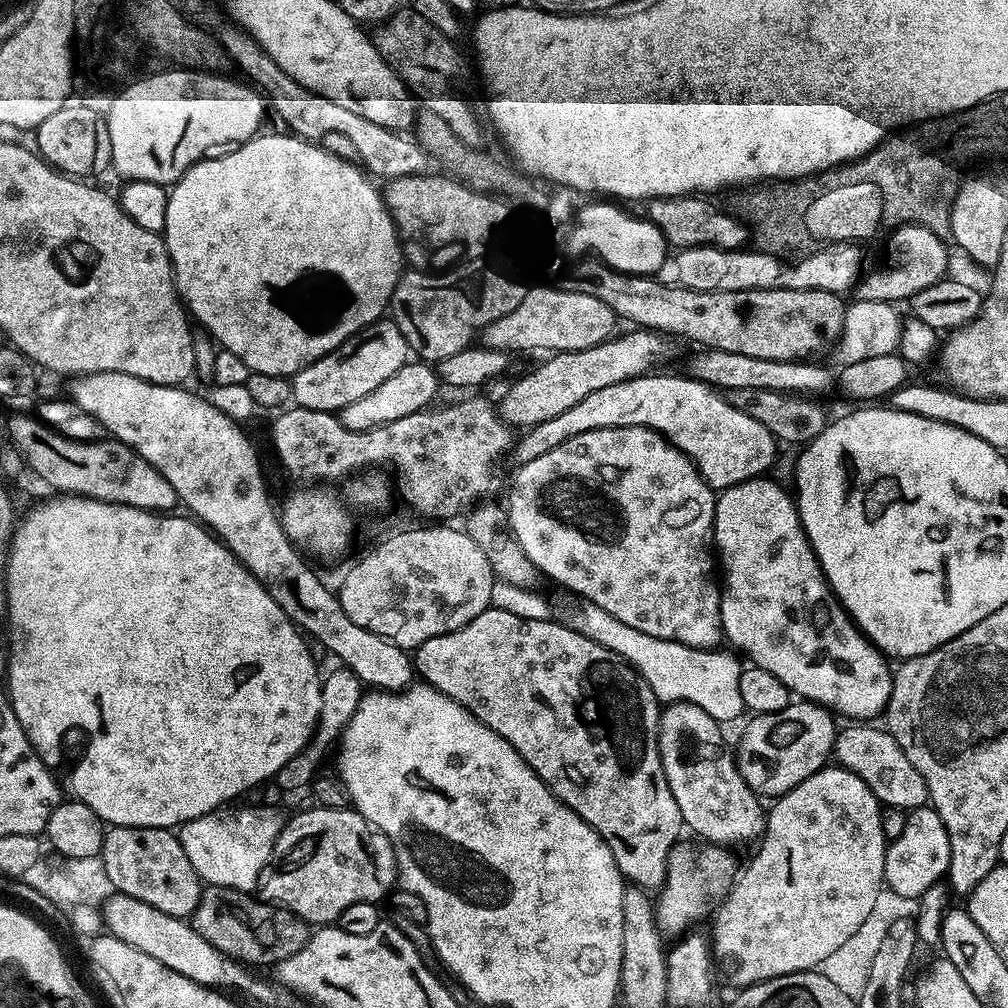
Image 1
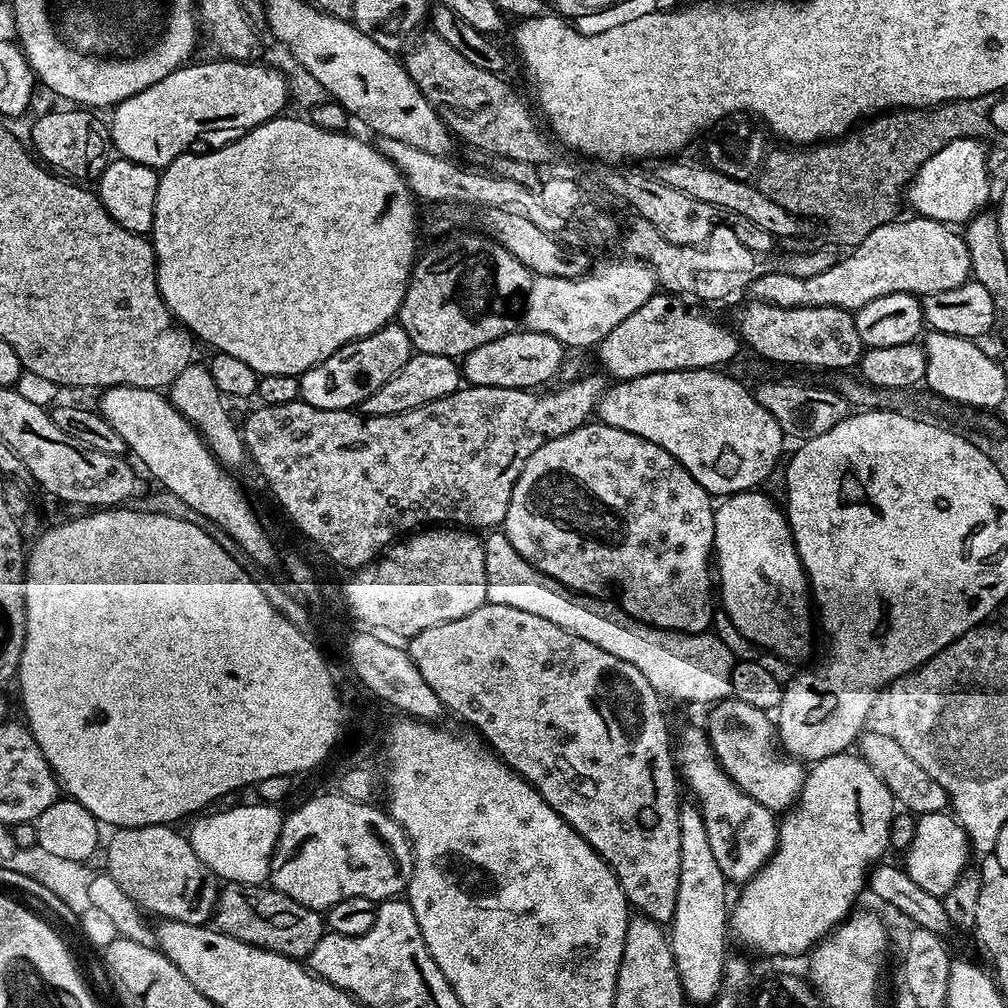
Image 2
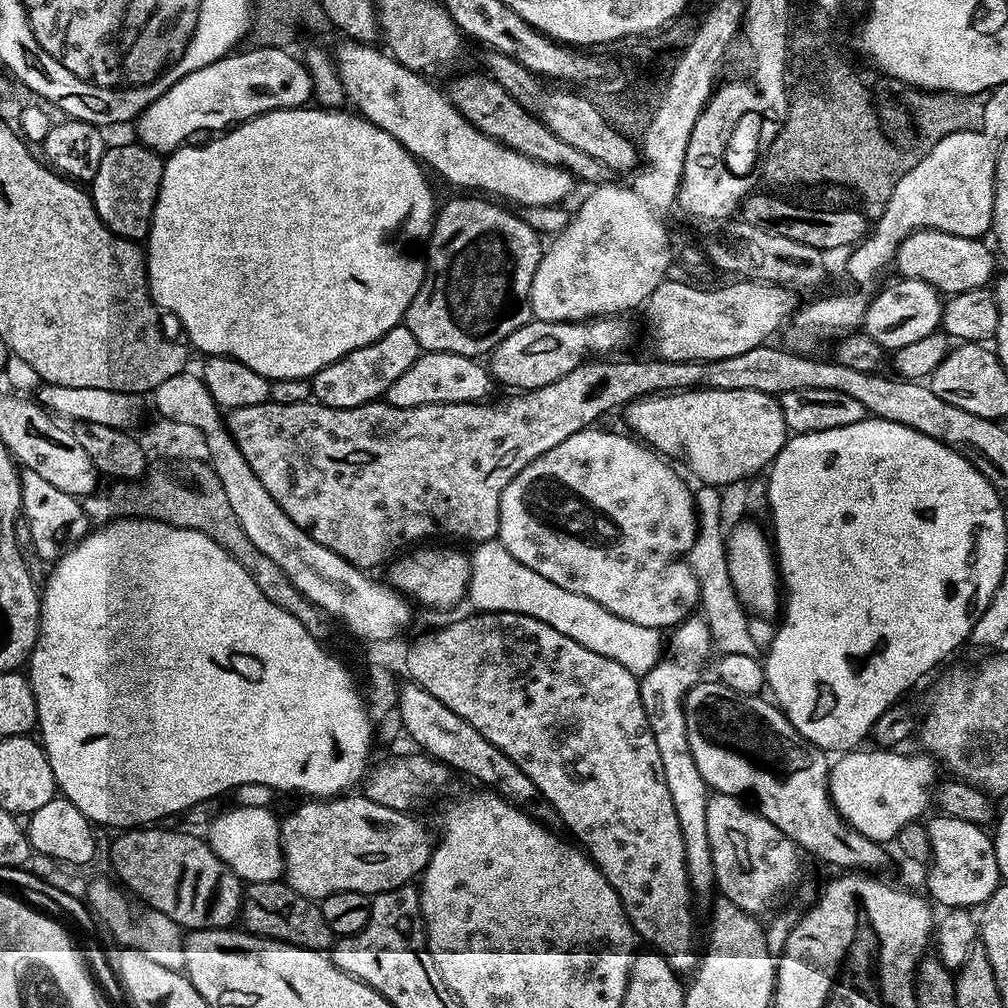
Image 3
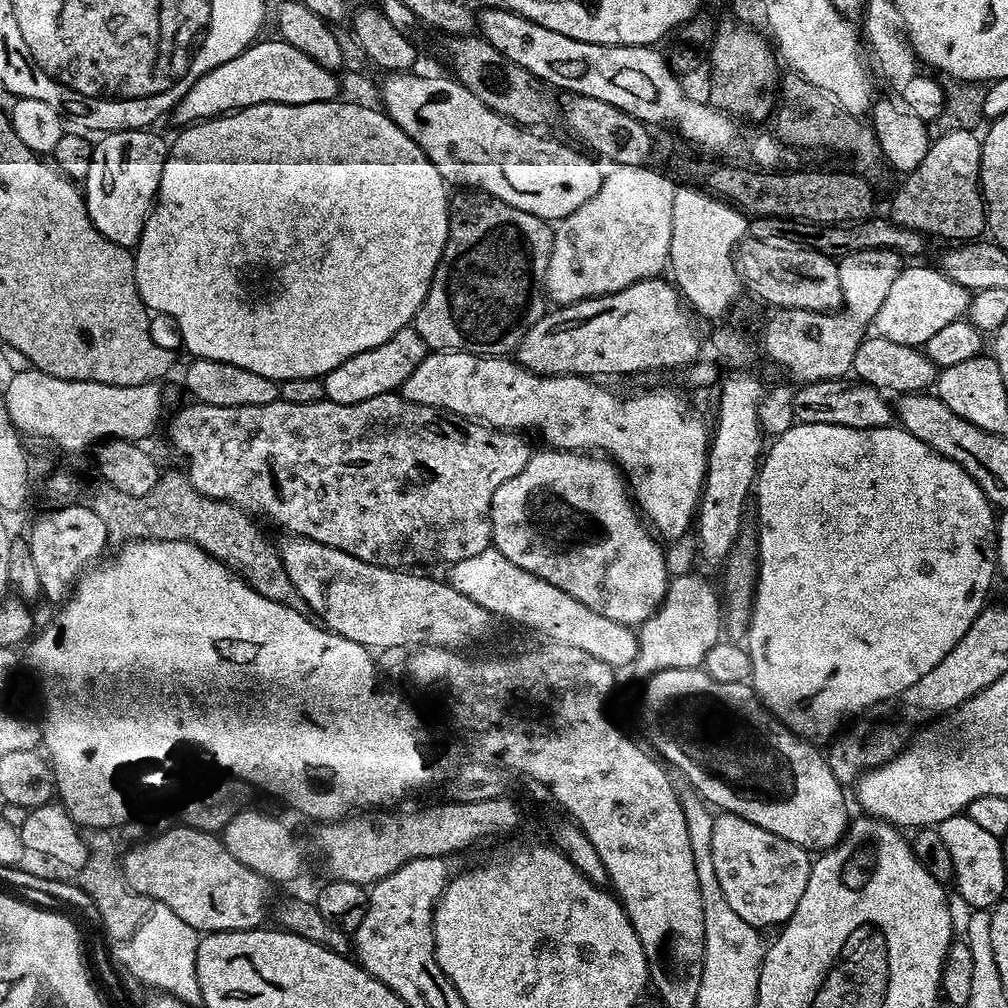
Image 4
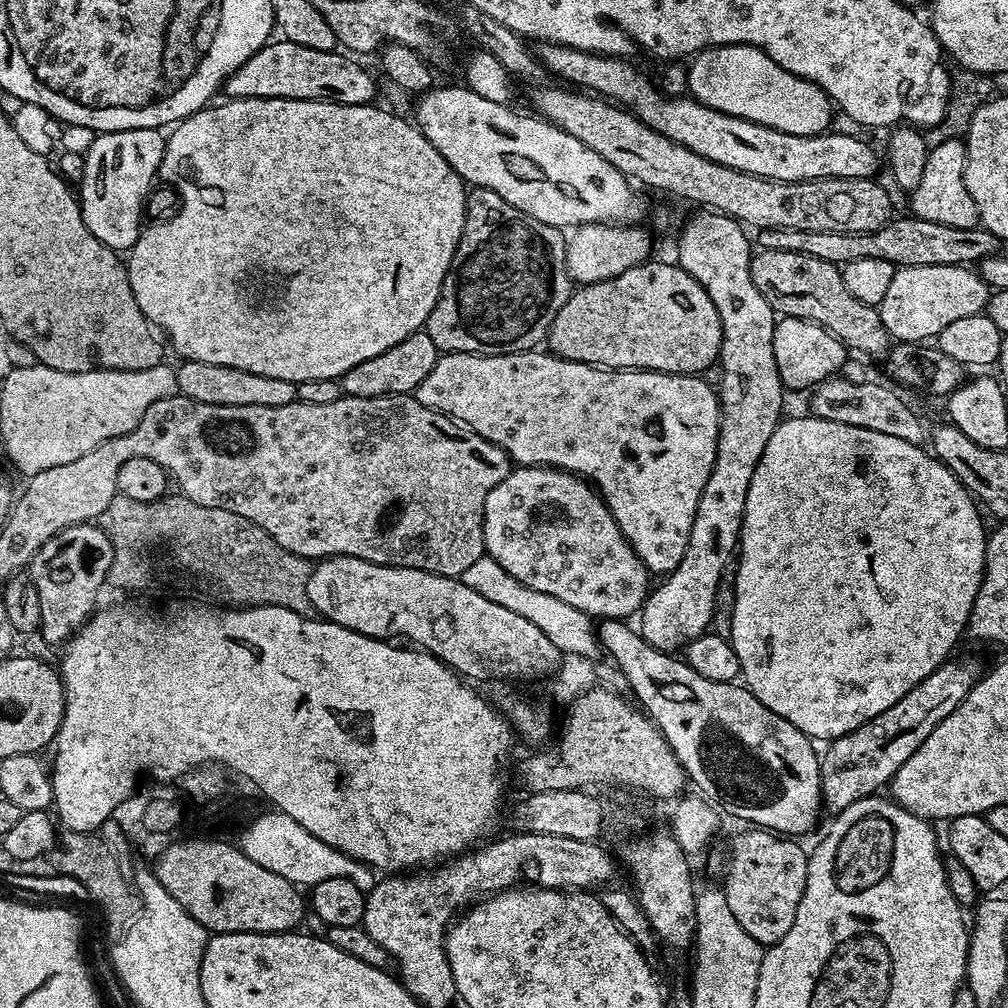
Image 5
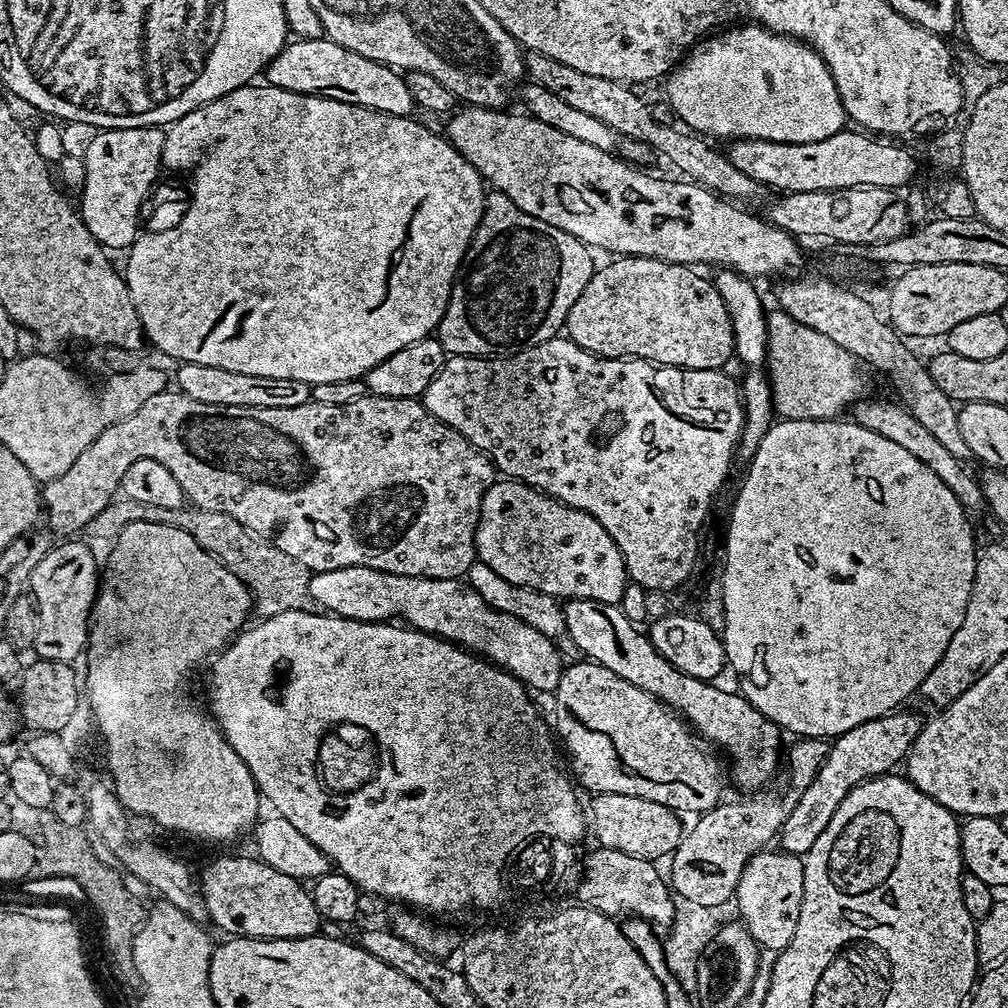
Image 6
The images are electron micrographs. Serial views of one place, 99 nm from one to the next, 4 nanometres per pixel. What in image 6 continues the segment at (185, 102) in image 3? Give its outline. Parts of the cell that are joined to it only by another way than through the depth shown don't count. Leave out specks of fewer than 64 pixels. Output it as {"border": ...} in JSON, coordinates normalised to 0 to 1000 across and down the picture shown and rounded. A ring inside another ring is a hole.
{"border":[[[324,38],[291,39],[268,61],[260,75],[265,82],[280,89],[370,107],[388,115],[405,115],[411,106],[407,89],[403,89],[401,76],[394,68],[359,58],[359,54],[351,54],[351,50],[343,50],[343,46],[335,46]]]}

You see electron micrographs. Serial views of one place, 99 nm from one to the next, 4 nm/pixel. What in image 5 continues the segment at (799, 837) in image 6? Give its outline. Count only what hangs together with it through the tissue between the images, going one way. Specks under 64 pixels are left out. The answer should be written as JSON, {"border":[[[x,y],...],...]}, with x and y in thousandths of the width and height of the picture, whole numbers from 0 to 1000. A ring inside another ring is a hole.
{"border":[[[964,651],[953,655],[941,653],[925,666],[903,688],[899,688],[883,704],[879,704],[851,720],[845,726],[824,735],[813,750],[813,792],[818,807],[828,808],[839,804],[847,796],[860,790],[868,790],[873,781],[884,779],[887,768],[919,736],[923,724],[935,716],[962,688],[974,670],[972,659]]]}

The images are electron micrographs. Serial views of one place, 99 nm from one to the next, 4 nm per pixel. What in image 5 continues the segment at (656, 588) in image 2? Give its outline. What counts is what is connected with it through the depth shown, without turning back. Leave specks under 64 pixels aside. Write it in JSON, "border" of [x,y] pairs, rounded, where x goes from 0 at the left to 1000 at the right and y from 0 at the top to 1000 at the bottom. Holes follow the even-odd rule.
{"border":[[[512,462],[505,468],[503,474],[494,478],[494,482],[490,482],[490,486],[486,486],[480,503],[480,546],[483,551],[490,554],[490,558],[494,558],[494,562],[498,562],[498,565],[510,569],[510,573],[514,573],[514,577],[526,581],[526,585],[538,585],[538,589],[550,589],[550,593],[558,593],[558,597],[565,597],[565,601],[595,615],[619,615],[630,612],[638,603],[639,595],[645,586],[645,578],[643,579],[645,568],[638,558],[631,553],[630,546],[621,538],[613,518],[609,518],[609,510],[605,510],[605,506],[601,502],[599,493],[579,473],[570,472],[568,468],[559,468],[557,464]]]}

